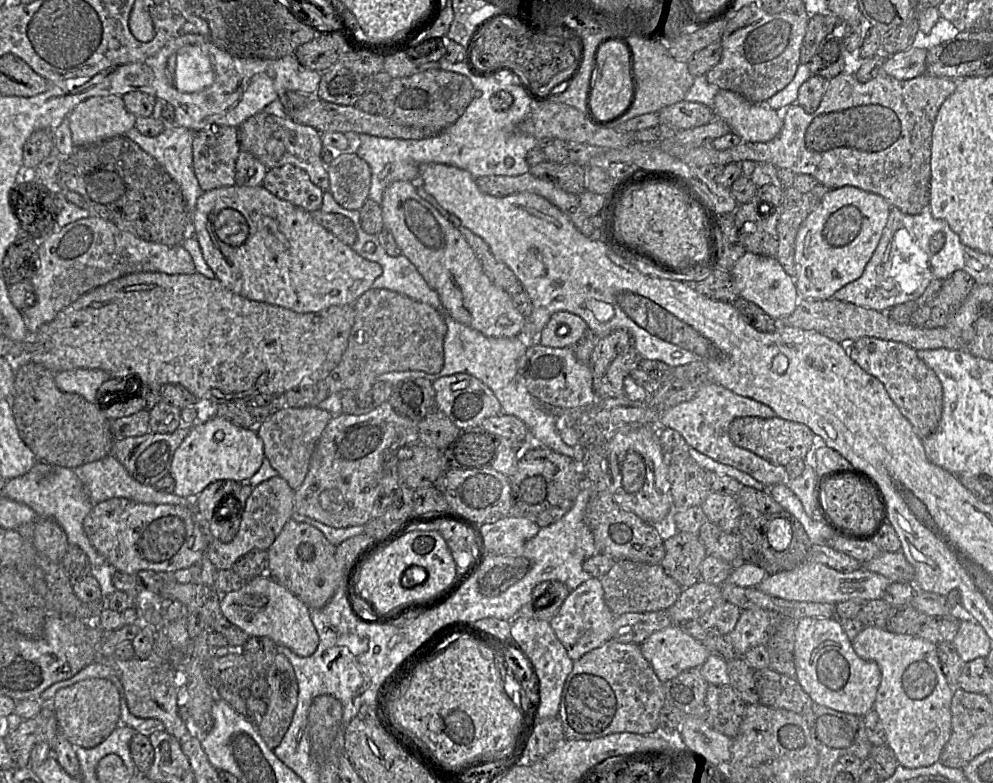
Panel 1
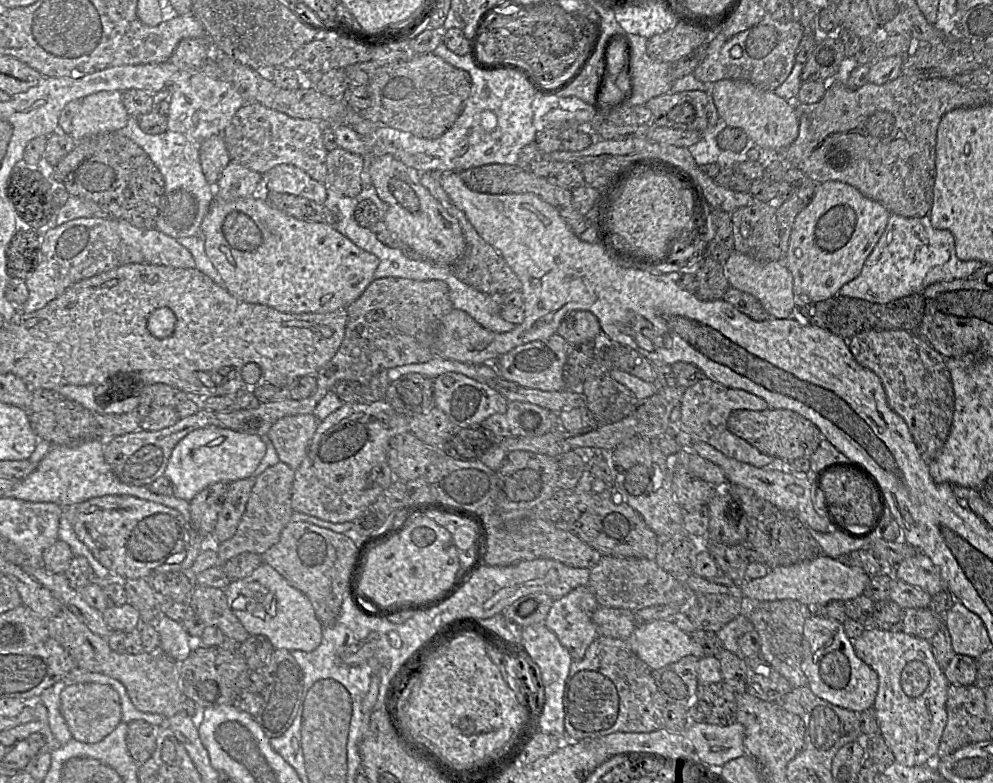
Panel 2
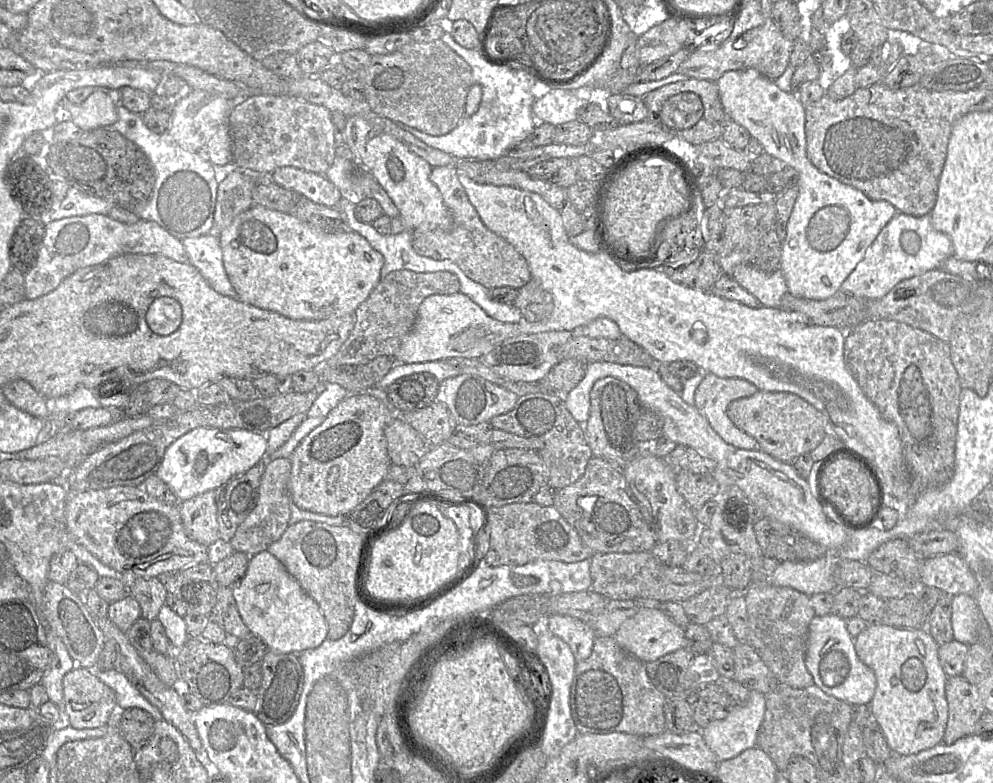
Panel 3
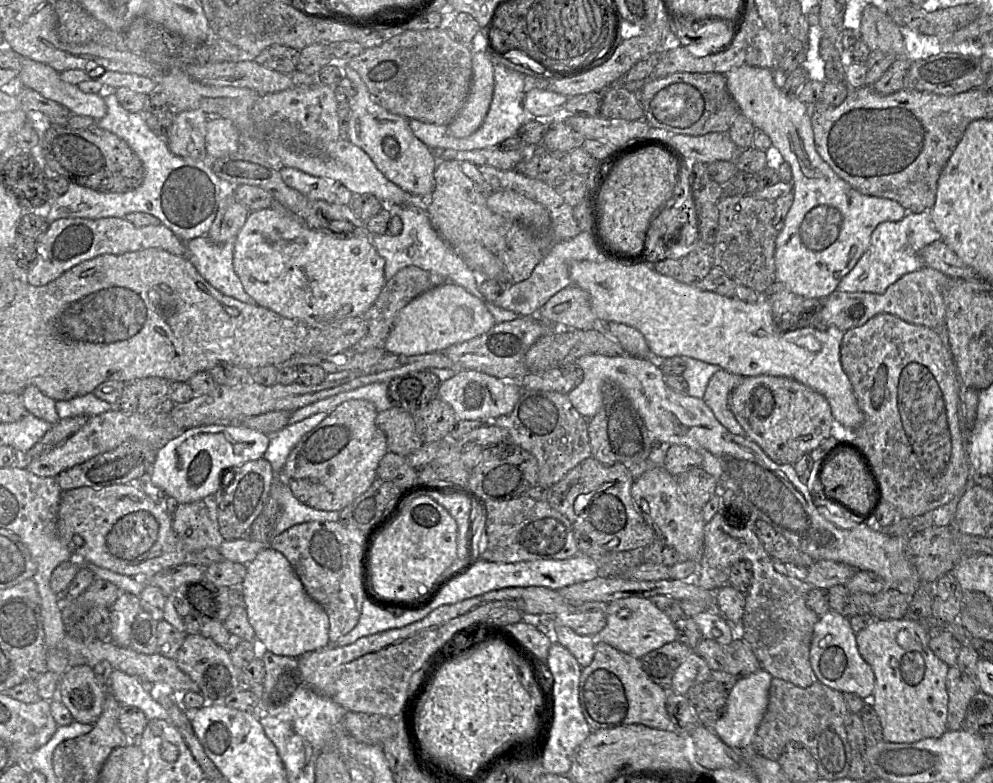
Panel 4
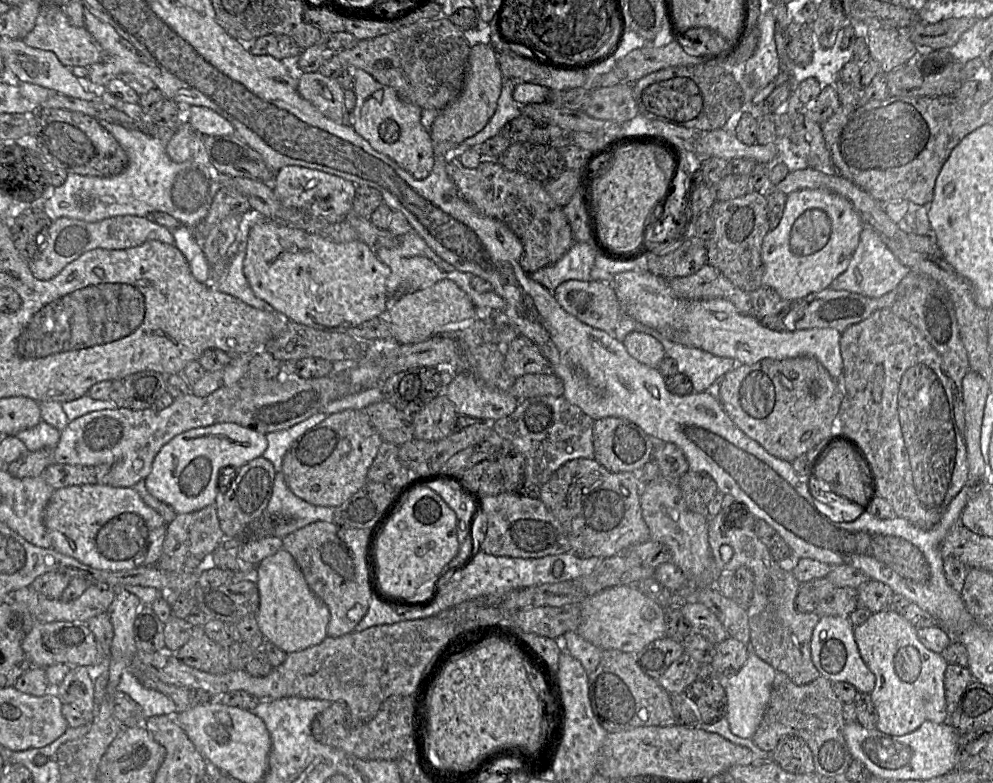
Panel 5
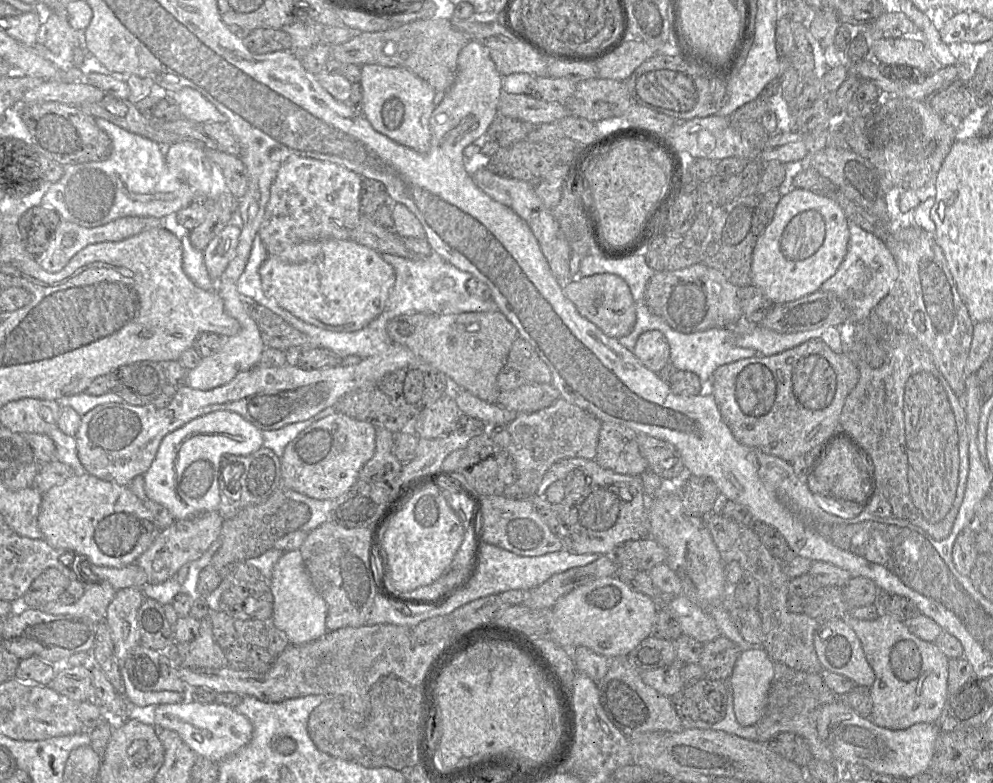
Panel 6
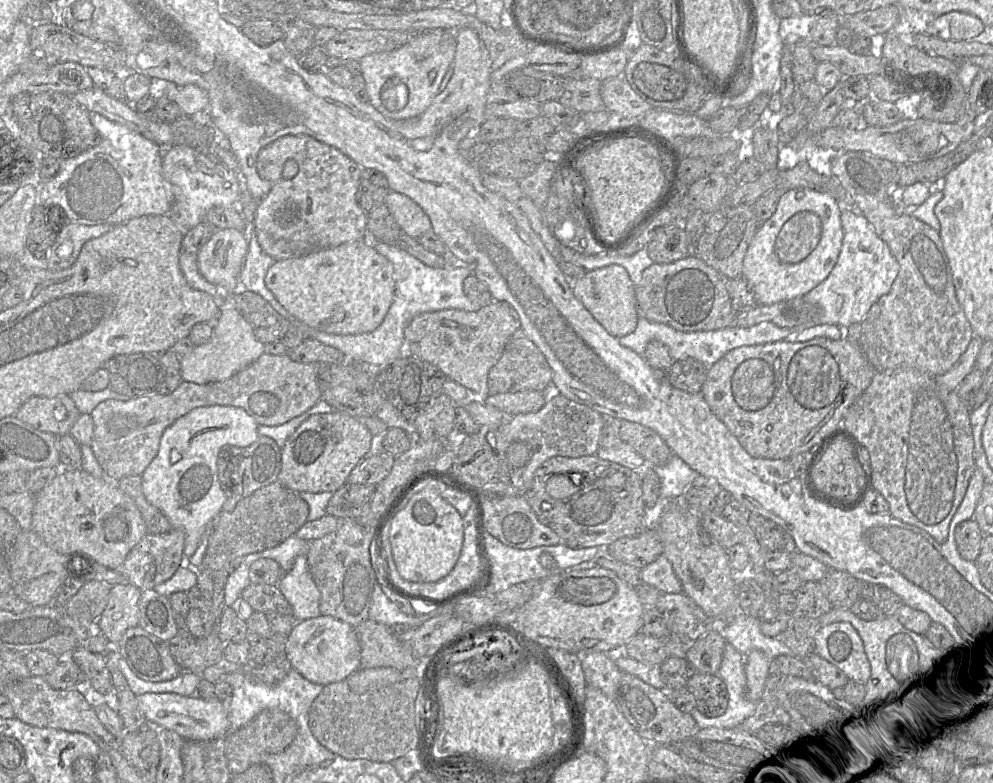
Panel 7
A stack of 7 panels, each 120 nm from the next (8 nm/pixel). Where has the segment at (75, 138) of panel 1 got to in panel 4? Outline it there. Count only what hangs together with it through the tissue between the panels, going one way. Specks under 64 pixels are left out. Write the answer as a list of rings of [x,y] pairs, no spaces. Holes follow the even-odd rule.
[[[23,58],[17,83],[57,102],[73,115],[88,116],[97,121],[107,113],[99,93],[82,92],[77,85],[64,82],[60,73],[46,64]]]

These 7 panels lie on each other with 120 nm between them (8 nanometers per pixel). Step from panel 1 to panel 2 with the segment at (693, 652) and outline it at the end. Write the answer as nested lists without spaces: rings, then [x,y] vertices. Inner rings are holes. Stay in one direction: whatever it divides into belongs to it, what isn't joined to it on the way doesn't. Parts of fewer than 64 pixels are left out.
[[[671,620],[640,623],[626,641],[652,670],[693,654],[691,635],[679,629]]]

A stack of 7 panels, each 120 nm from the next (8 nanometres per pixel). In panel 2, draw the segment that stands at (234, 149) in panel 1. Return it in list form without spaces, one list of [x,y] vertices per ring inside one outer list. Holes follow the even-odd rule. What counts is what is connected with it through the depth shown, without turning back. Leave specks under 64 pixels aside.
[[[214,135],[200,145],[200,163],[206,181],[215,187],[222,172],[231,162],[223,135]]]

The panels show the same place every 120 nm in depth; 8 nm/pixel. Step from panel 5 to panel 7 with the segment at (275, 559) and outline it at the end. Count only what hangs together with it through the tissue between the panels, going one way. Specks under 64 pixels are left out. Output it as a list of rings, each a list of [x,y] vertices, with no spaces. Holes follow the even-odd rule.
[[[306,555],[296,557],[292,569],[279,581],[278,587],[292,606],[295,622],[321,615],[321,594],[311,575]]]

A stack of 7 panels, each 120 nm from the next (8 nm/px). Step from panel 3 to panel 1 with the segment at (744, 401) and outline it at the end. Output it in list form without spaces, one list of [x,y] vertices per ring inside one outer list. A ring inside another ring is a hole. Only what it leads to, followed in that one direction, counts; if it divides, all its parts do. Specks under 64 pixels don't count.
[[[755,416],[739,417],[729,426],[729,437],[733,444],[781,466],[786,466],[796,459],[803,459],[812,446],[814,436],[808,426],[777,416],[767,419]]]

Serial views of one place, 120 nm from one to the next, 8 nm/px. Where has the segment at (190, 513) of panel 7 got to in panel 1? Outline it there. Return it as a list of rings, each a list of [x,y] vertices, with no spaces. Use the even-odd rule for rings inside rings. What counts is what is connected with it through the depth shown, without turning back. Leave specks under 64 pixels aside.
[[[208,414],[191,427],[174,453],[170,467],[170,474],[175,480],[173,493],[186,499],[194,499],[206,486],[216,481],[246,483],[261,467],[264,457],[263,441],[255,429],[242,428],[218,415]]]

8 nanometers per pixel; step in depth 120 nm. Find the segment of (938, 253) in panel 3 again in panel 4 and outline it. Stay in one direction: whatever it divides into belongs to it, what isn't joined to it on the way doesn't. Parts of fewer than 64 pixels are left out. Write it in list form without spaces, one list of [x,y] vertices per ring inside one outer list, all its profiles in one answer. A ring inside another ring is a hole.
[[[930,209],[921,213],[907,212],[899,221],[882,222],[872,232],[868,249],[856,265],[841,279],[837,289],[843,292],[884,293],[903,275],[924,267],[919,251],[941,238],[942,235],[932,223]]]

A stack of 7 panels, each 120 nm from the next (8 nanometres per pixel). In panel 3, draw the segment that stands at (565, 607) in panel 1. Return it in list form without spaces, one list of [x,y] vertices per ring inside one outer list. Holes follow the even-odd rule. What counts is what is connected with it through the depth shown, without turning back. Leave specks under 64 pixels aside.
[[[550,614],[548,630],[570,647],[577,663],[591,655],[596,633],[589,624],[571,616]]]

